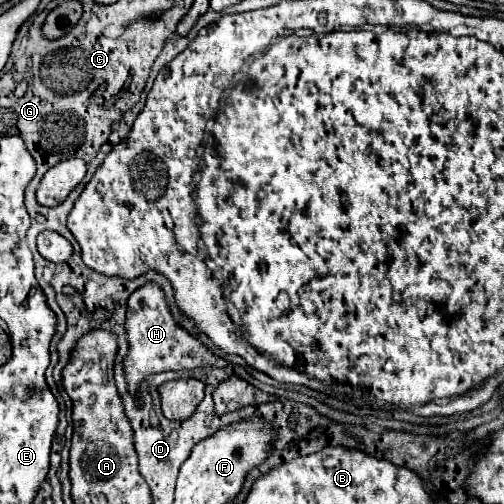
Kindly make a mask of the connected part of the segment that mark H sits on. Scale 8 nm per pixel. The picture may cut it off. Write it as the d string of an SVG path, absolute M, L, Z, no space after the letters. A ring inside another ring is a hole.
M156 282L138 288L128 298L126 332L128 332L130 352L124 360L124 370L126 370L126 380L130 384L130 392L136 392L138 384L144 378L158 374L162 370L194 370L194 368L224 364L224 358L214 356L208 346L204 346L196 336L188 334L182 326L178 326L178 322L170 314L164 292Z

